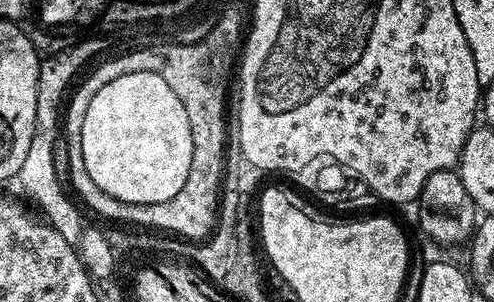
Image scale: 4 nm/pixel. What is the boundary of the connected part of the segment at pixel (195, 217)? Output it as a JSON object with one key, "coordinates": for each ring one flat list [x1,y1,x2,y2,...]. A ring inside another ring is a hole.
{"coordinates":[[187,180,182,189,174,192,171,198,148,202,121,202,117,198,112,198,109,192,100,188,97,189,97,192,76,192,75,194,79,200,89,196,89,200,85,201,83,206,88,211,94,211,97,215,111,220,109,222,160,230,169,234,173,232,179,236,189,238,188,241,199,242,206,239,214,231,222,183,222,180]]}

